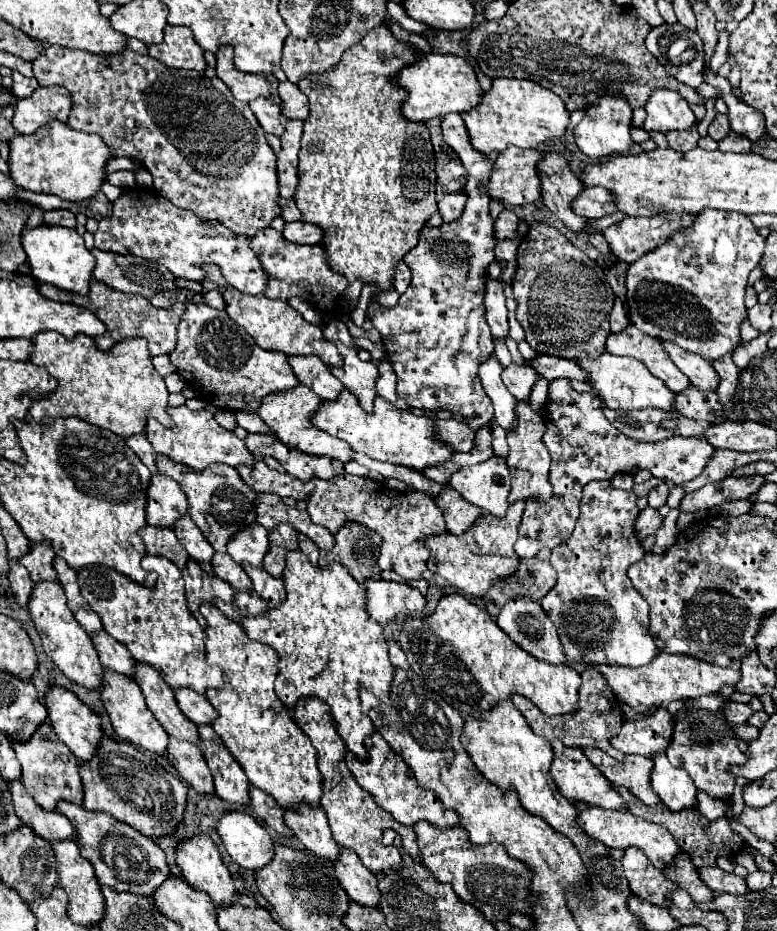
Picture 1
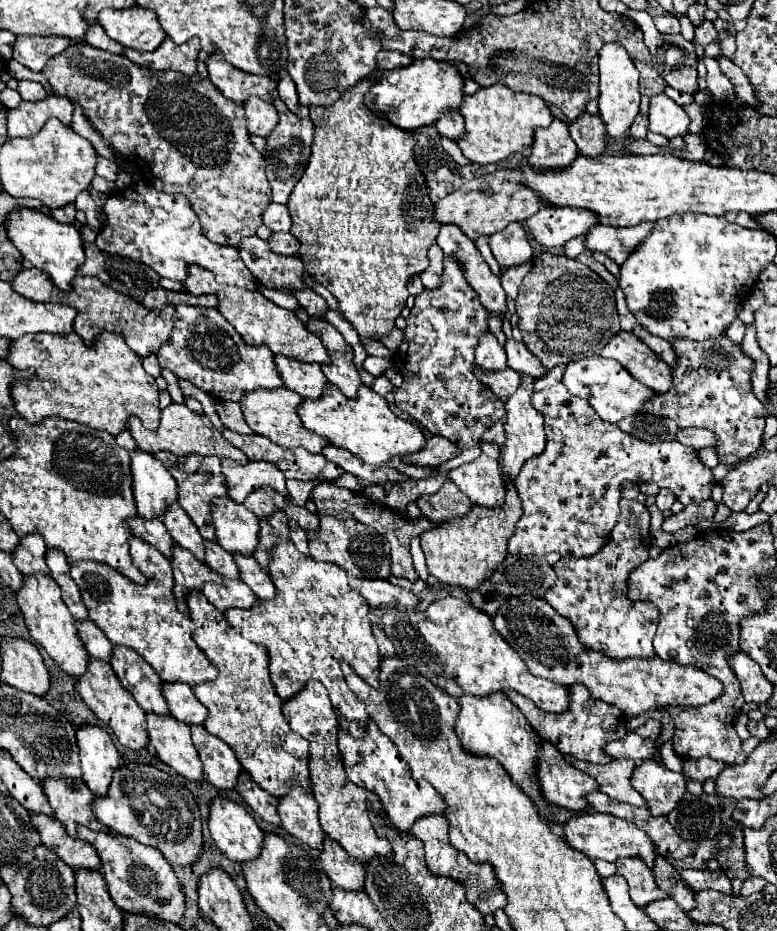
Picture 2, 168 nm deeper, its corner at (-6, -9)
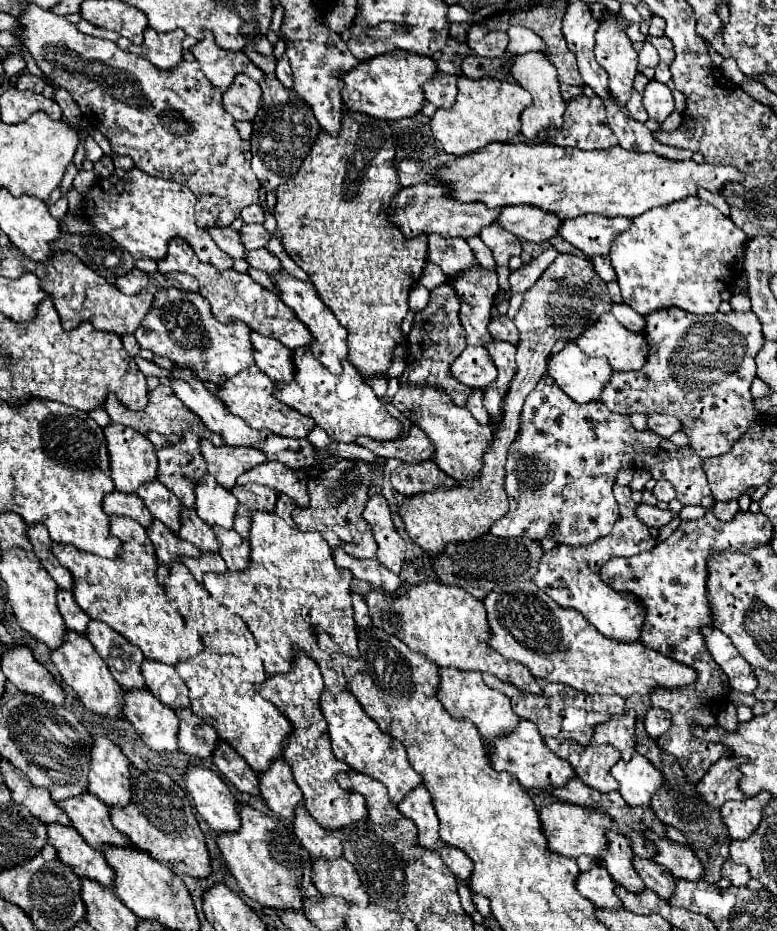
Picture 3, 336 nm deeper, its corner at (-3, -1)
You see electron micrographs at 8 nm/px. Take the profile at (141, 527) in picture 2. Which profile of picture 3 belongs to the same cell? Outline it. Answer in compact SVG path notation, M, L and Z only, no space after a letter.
M115 490L103 498L103 510L105 510L105 514L129 516L129 518L137 520L143 528L147 528L153 522L151 512L147 512L147 506L143 504L143 500L139 500L137 494L127 496L125 492Z

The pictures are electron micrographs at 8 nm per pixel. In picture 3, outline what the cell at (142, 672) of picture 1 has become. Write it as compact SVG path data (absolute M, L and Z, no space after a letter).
M89 620L85 636L95 646L99 656L107 662L113 678L121 684L121 688L133 690L145 686L145 680L141 676L141 662L145 656L135 644L119 636L111 626L95 620Z

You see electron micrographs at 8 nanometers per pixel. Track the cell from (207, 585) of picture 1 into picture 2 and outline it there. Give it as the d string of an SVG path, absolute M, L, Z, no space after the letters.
M180 546L174 548L172 568L174 568L174 580L176 580L176 584L174 584L176 604L178 604L178 610L186 616L188 616L188 606L186 606L188 592L202 590L202 584L206 584L206 582L222 584L222 578L216 572L206 568L206 564L198 562L190 552L186 552Z

